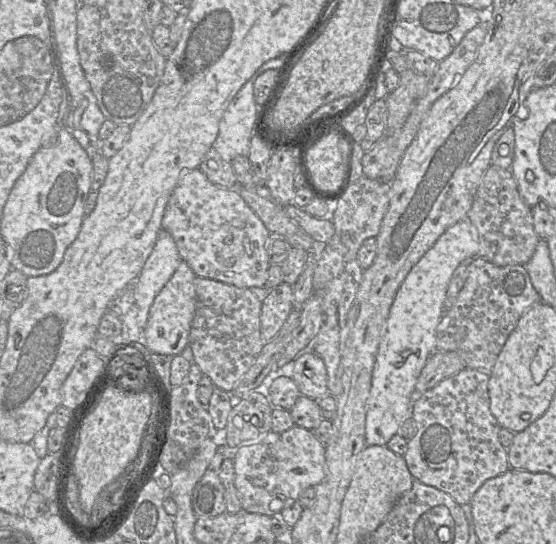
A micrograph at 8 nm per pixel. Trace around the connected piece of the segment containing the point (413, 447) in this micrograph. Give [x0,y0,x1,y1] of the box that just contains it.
[407,368,510,505]

